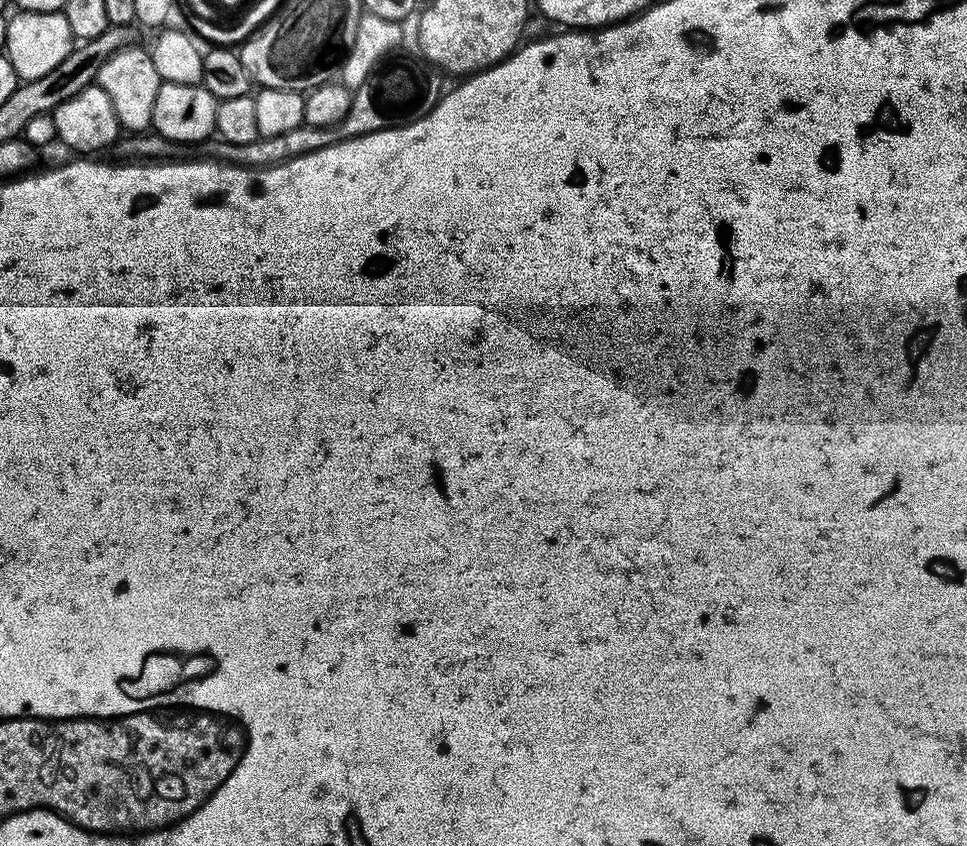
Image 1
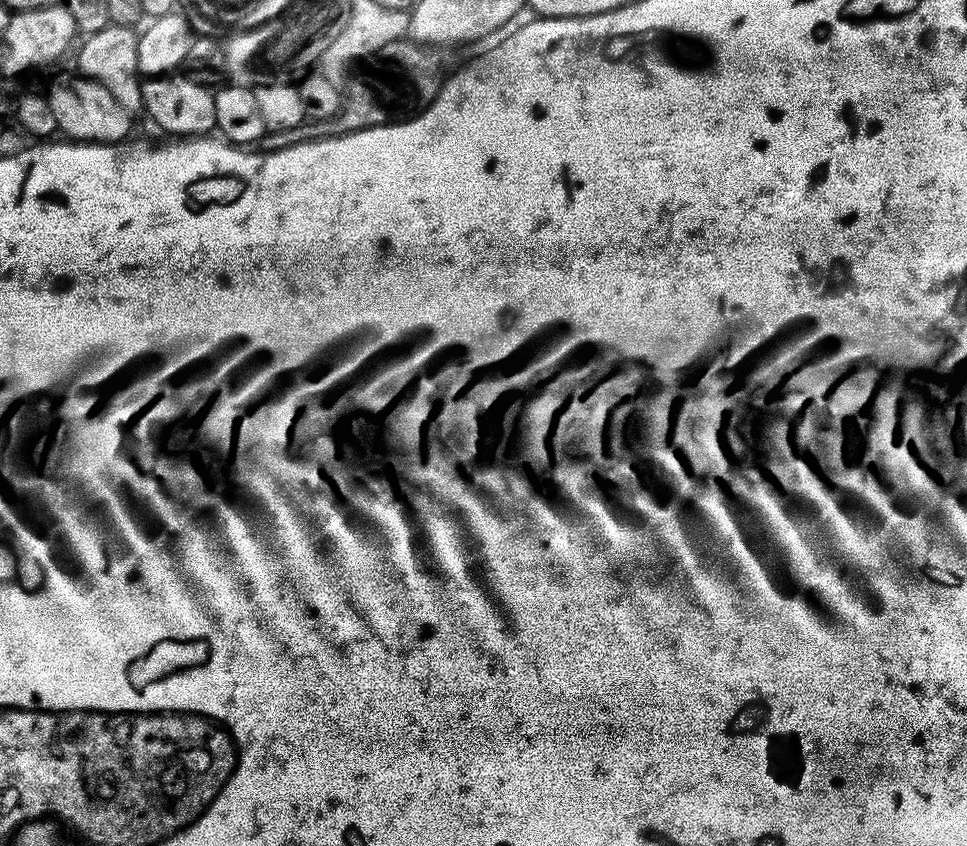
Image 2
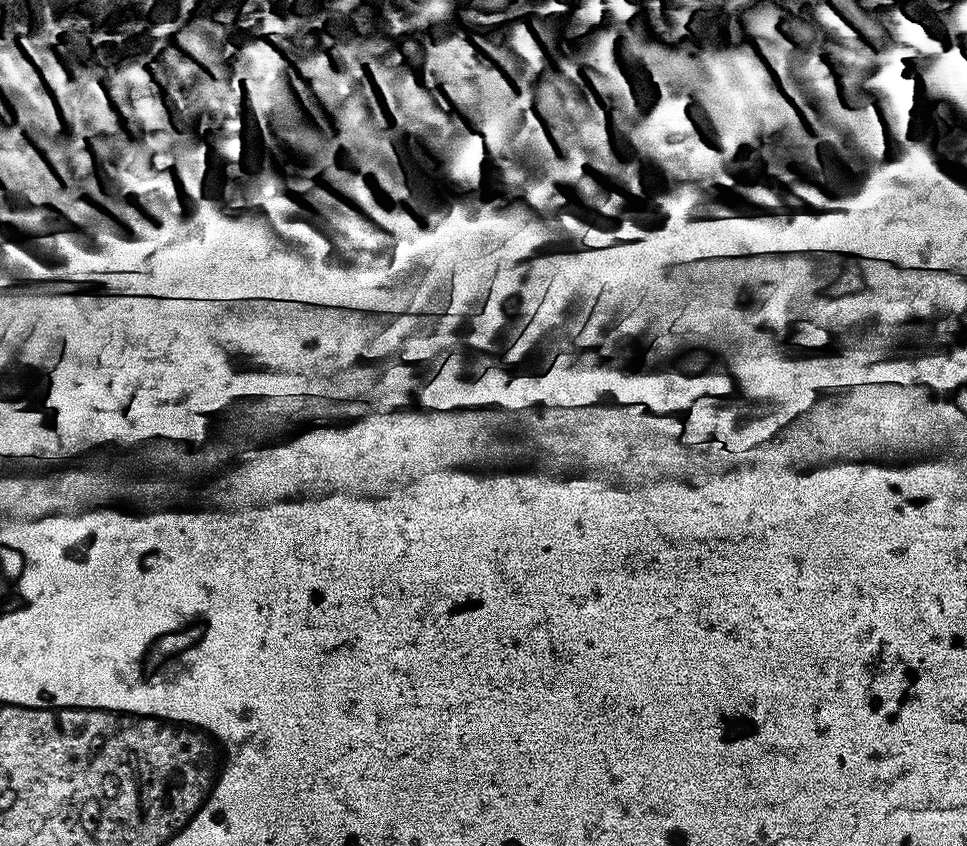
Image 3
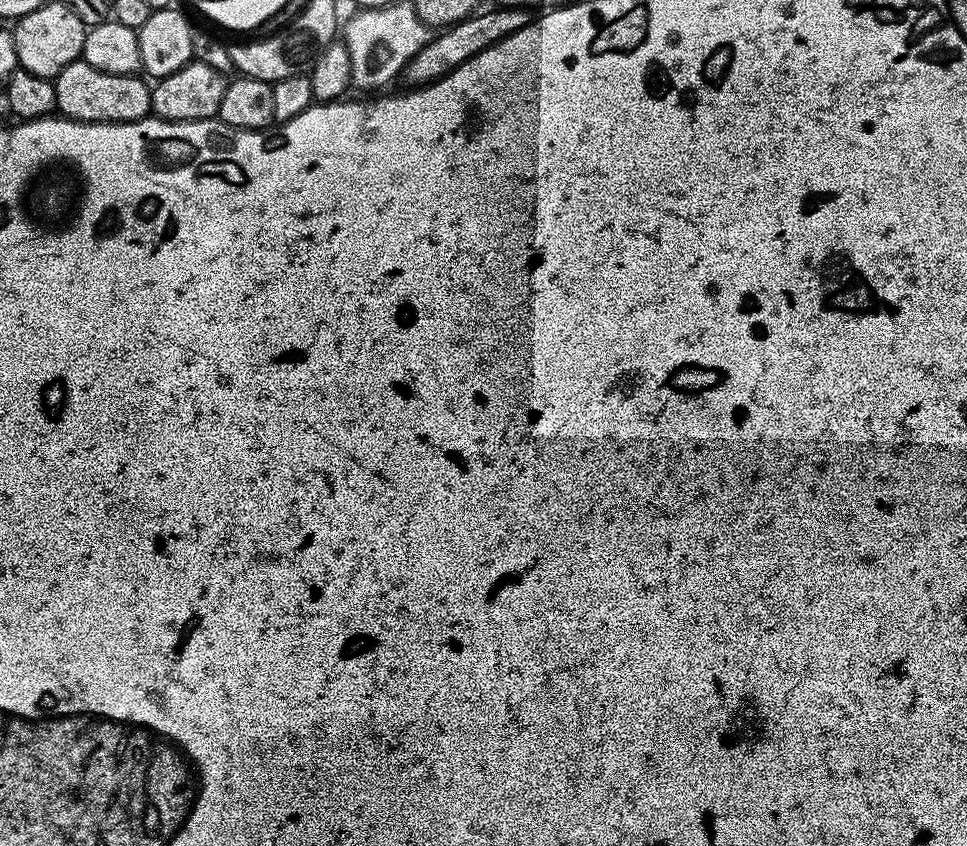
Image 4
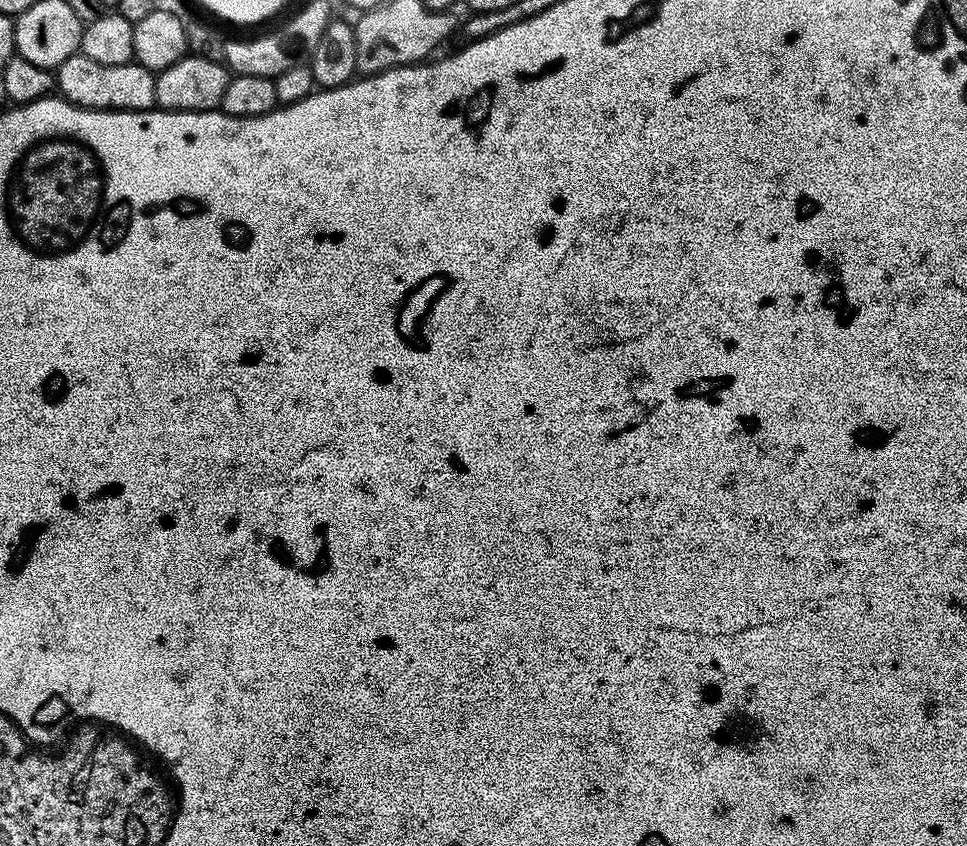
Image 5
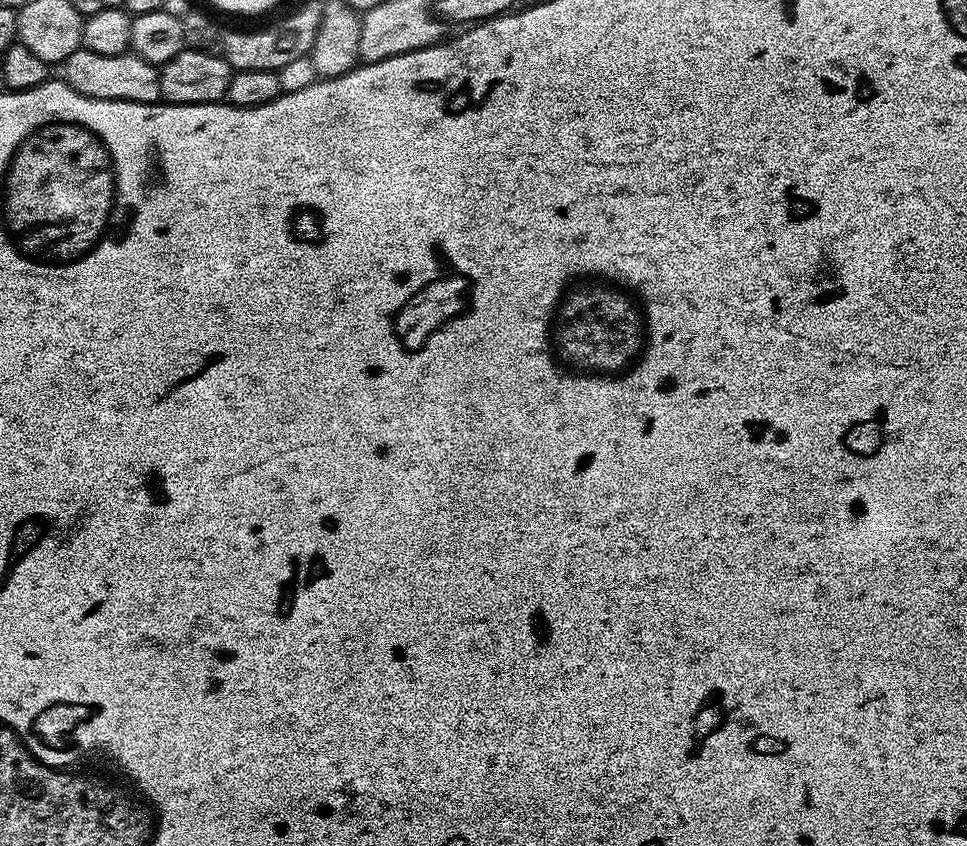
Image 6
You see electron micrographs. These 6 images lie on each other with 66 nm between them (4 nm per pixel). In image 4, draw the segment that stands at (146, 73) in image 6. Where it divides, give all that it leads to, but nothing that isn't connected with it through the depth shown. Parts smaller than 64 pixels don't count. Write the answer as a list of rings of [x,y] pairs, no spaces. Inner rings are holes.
[[[83,58],[70,61],[54,77],[55,107],[59,115],[87,124],[121,124],[143,120],[152,110],[152,90],[139,75],[123,76],[94,70]]]

